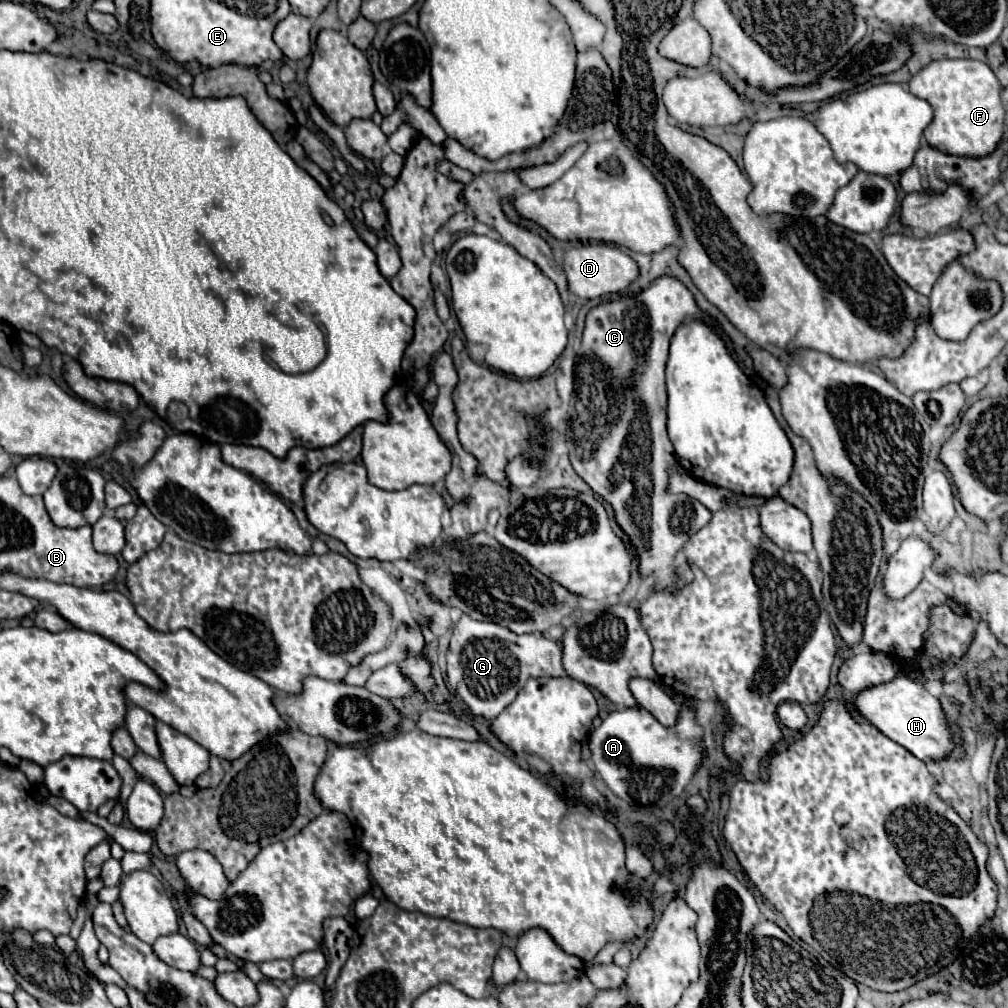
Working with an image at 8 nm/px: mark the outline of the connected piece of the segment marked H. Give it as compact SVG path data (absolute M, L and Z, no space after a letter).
M898 673L898 677L880 687L868 687L856 697L856 707L872 725L876 725L886 737L908 749L922 761L942 761L954 751L954 737L950 733L948 717L938 701L918 681Z

